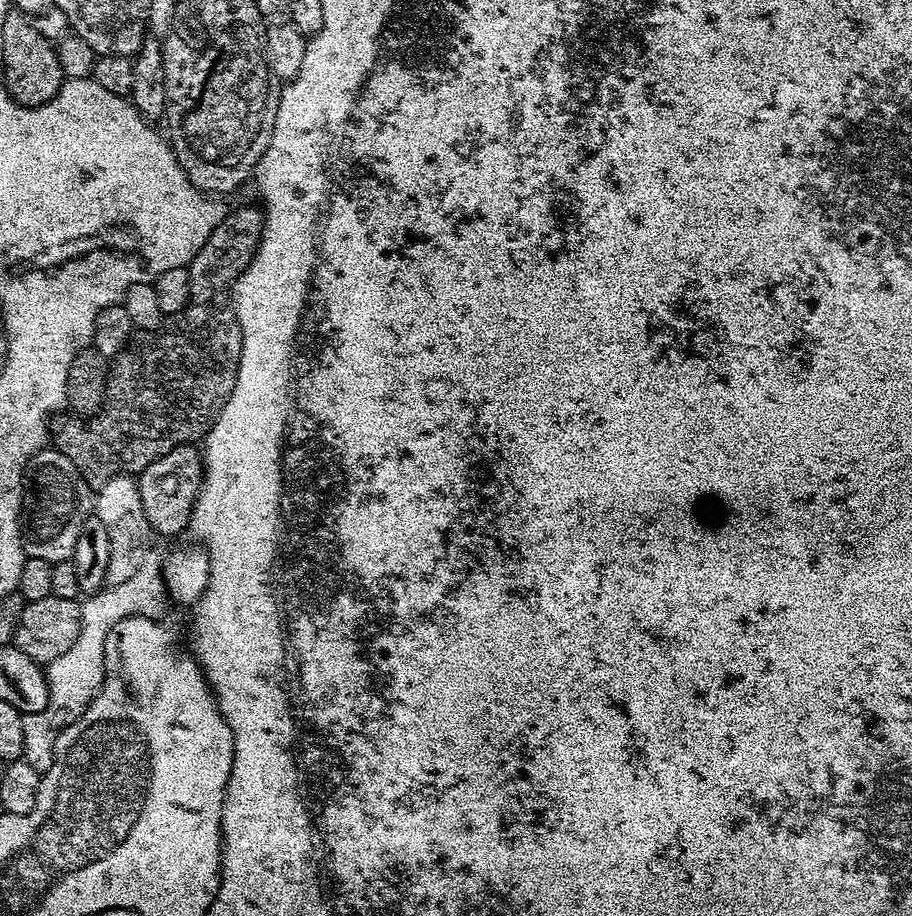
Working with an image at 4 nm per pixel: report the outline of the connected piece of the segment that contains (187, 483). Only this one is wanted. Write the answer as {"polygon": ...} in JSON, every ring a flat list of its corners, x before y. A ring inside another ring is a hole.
{"polygon":[[196,444,178,446,138,473,136,485,142,498,142,510,146,510,146,522,150,522,157,537,176,536,188,528,203,482,204,457]]}

